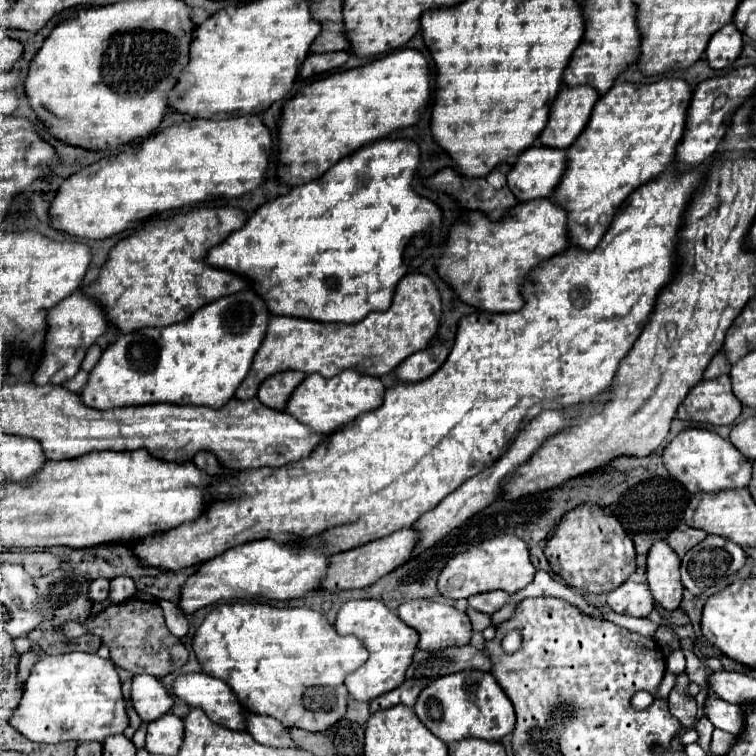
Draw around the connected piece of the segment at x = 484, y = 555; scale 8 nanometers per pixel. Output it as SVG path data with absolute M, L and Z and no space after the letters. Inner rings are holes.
M497 535L451 557L451 561L447 561L447 565L439 573L437 589L439 595L457 601L457 599L469 599L479 593L497 591L497 589L515 593L519 589L525 589L533 581L533 577L535 577L535 569L529 561L527 545L515 535Z

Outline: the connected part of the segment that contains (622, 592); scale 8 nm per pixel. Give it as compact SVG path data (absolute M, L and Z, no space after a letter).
M625 581L621 587L607 593L605 599L615 613L625 613L633 617L647 617L655 607L649 585L635 581Z

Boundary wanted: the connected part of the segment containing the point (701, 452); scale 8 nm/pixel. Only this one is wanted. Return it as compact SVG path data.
M691 427L681 431L663 451L663 463L667 465L667 471L671 477L675 477L689 493L717 493L725 489L743 489L747 487L747 479L751 479L753 463L745 459L731 441L723 439L721 435Z

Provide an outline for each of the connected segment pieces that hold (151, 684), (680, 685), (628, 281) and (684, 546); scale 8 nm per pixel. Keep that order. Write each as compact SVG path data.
M137 675L133 679L131 697L133 697L133 707L137 715L145 723L159 719L161 715L169 713L173 707L173 697L169 695L169 691L163 687L159 679L151 675Z
M679 673L677 683L667 699L671 715L681 723L683 729L691 729L695 725L695 719L697 719L697 703L695 703L695 699L687 697L687 693L685 693L687 685L689 685L687 673Z
M703 163L703 167L687 171L687 173L677 173L673 169L667 169L655 181L643 185L643 189L637 189L635 193L631 193L631 197L627 197L627 201L615 213L615 219L609 225L607 233L603 235L603 239L599 241L599 245L593 251L581 251L581 249L569 247L561 255L555 255L549 261L543 261L543 265L537 265L535 269L531 269L527 281L523 283L523 301L525 301L525 305L519 311L511 311L511 313L469 313L469 315L461 317L457 337L455 337L455 345L453 345L447 361L443 363L443 367L437 373L433 373L431 377L427 377L423 381L417 381L417 383L397 383L397 385L389 387L385 391L385 401L383 401L383 405L379 409L357 417L347 427L343 427L343 429L335 431L333 435L329 435L327 441L323 441L319 445L319 449L311 457L307 457L303 461L297 461L297 463L291 463L291 465L285 465L285 467L279 467L279 469L261 467L261 469L233 471L231 475L225 475L223 479L217 479L215 483L209 485L209 491L211 491L213 499L207 503L207 507L203 509L203 513L197 519L187 521L187 523L183 523L183 525L179 525L179 527L175 527L175 529L171 529L171 531L167 531L165 535L159 535L159 537L135 539L131 543L133 555L145 567L153 567L153 569L159 569L159 571L179 571L179 569L209 561L209 559L225 553L231 547L237 547L237 545L243 545L243 543L249 543L249 541L257 541L257 539L275 539L275 541L287 545L287 535L293 535L293 537L297 537L301 541L311 541L311 539L319 537L321 543L327 545L327 553L341 553L341 551L361 547L361 545L365 545L369 541L387 537L387 535L391 535L391 533L395 533L399 529L411 527L423 513L435 509L447 495L451 495L469 477L481 473L481 469L485 469L485 467L491 467L509 449L509 445L515 441L515 435L533 417L537 417L541 411L545 411L545 409L567 409L569 405L579 405L579 403L591 401L595 395L599 395L601 391L605 391L611 385L621 359L629 353L629 349L637 341L639 333L643 331L645 323L649 321L649 315L653 311L653 305L655 305L655 299L659 295L659 289L663 289L663 285L667 285L667 281L671 279L671 273L675 271L675 237L679 235L681 217L683 217L683 213L687 209L687 201L691 199L691 193L703 181L703 173L705 173L707 165L709 163Z
M681 523L679 527L675 527L675 529L671 531L671 535L667 537L667 543L669 543L669 547L671 547L679 557L683 557L689 549L693 549L693 547L695 547L697 543L701 543L705 537L707 537L705 531L691 529L691 527L687 527L685 523Z

